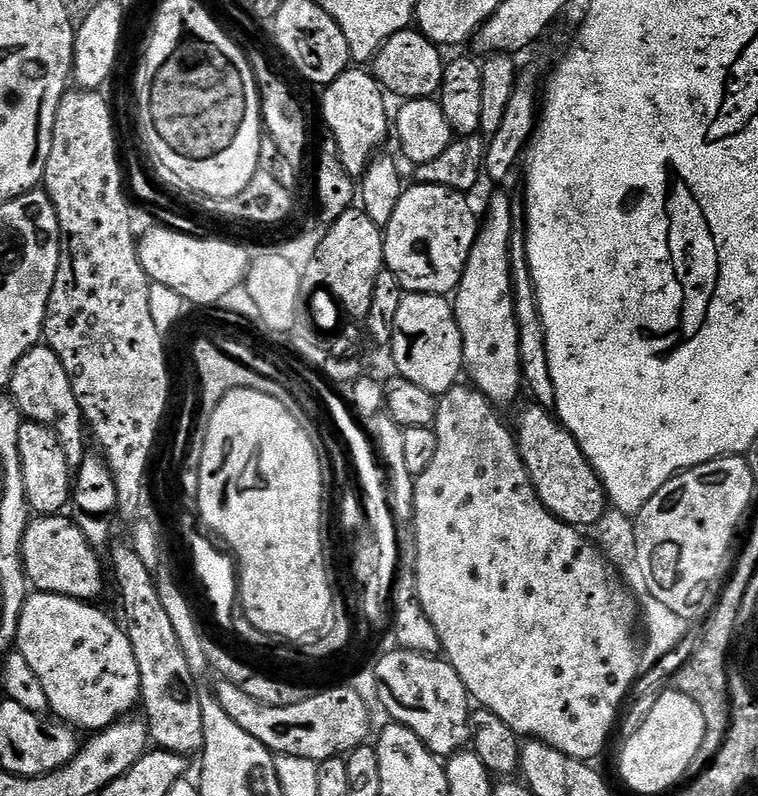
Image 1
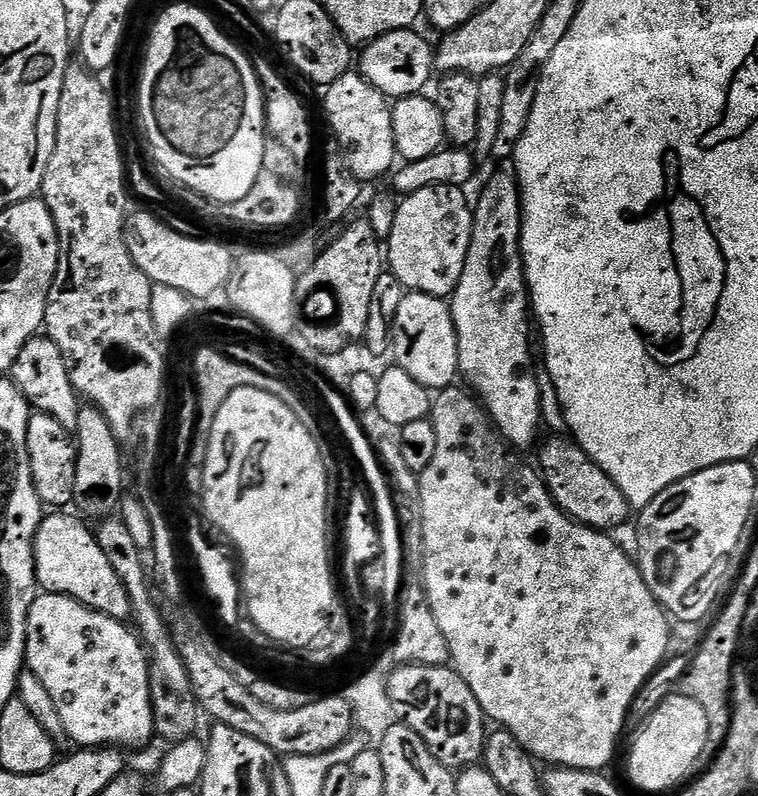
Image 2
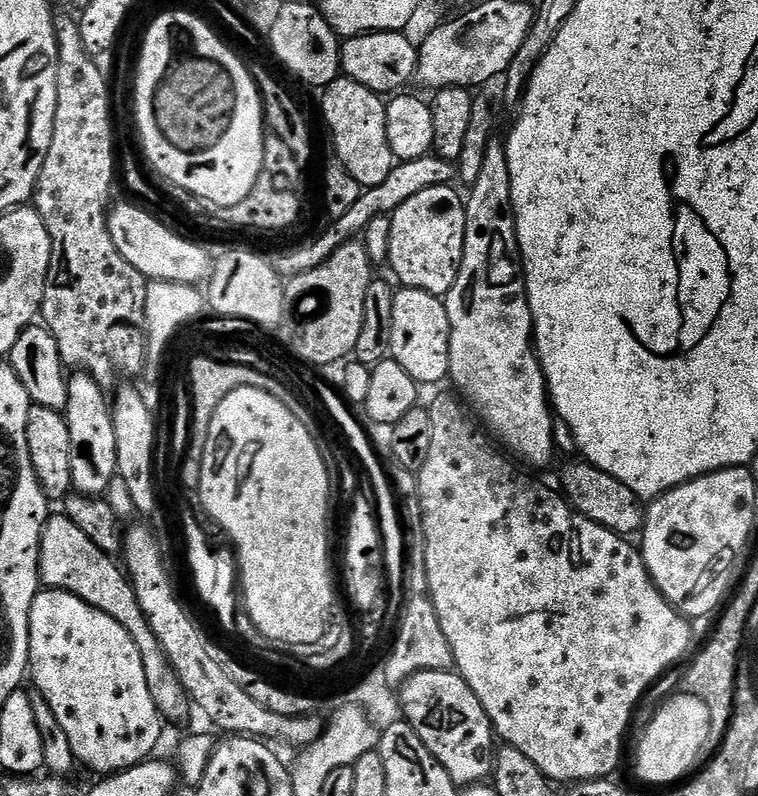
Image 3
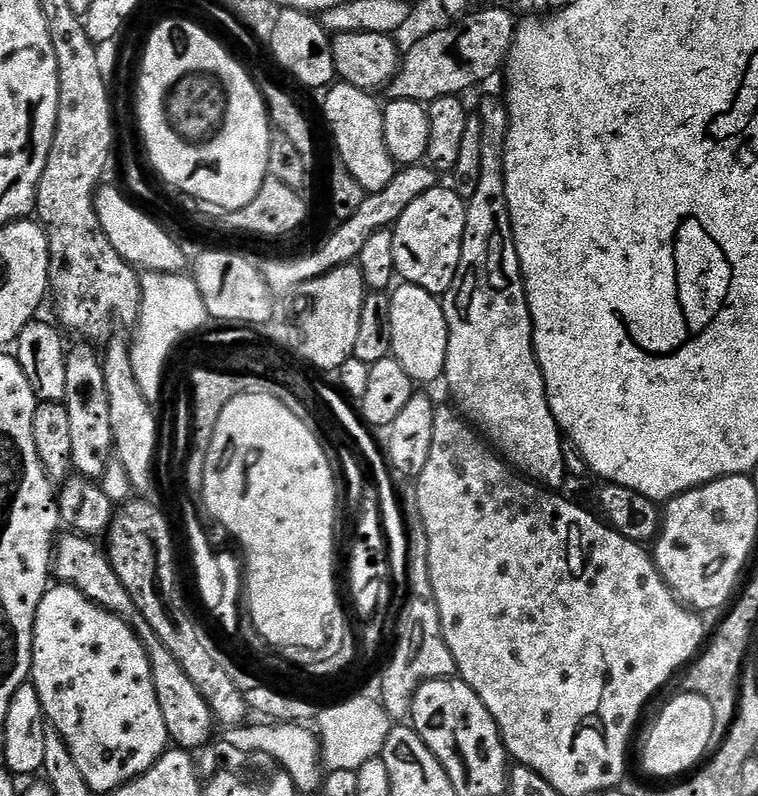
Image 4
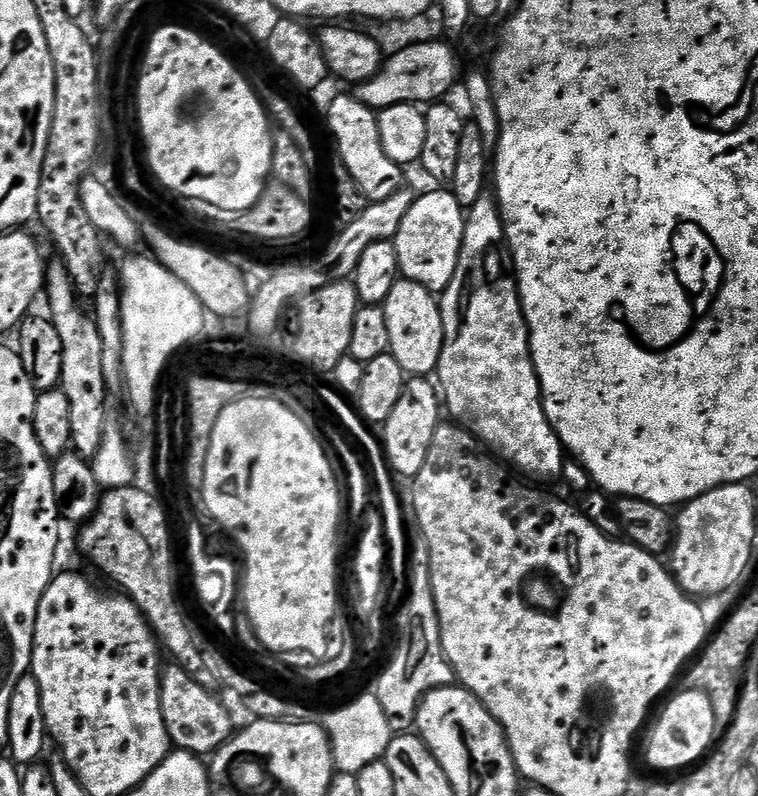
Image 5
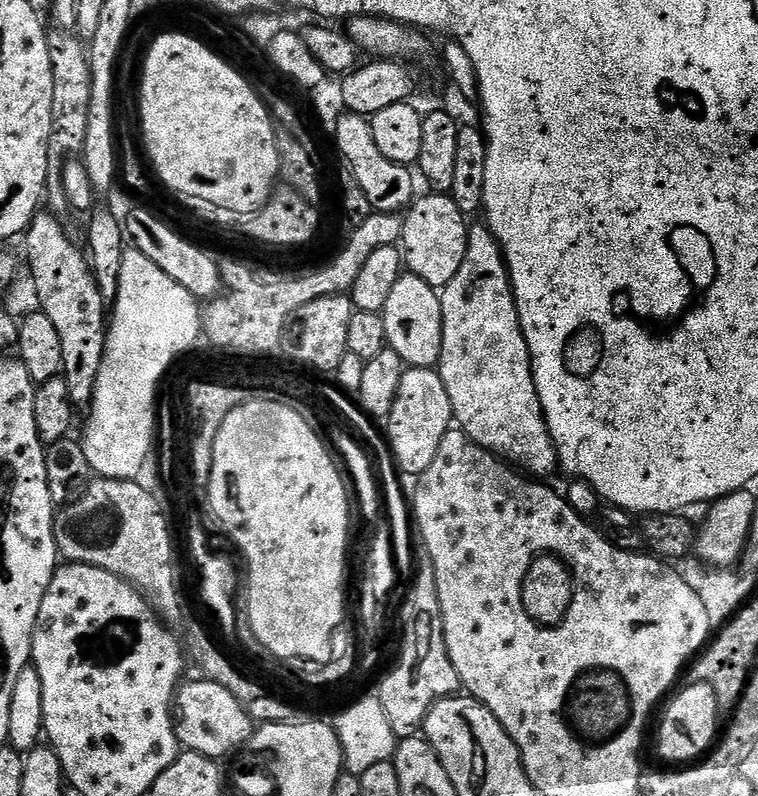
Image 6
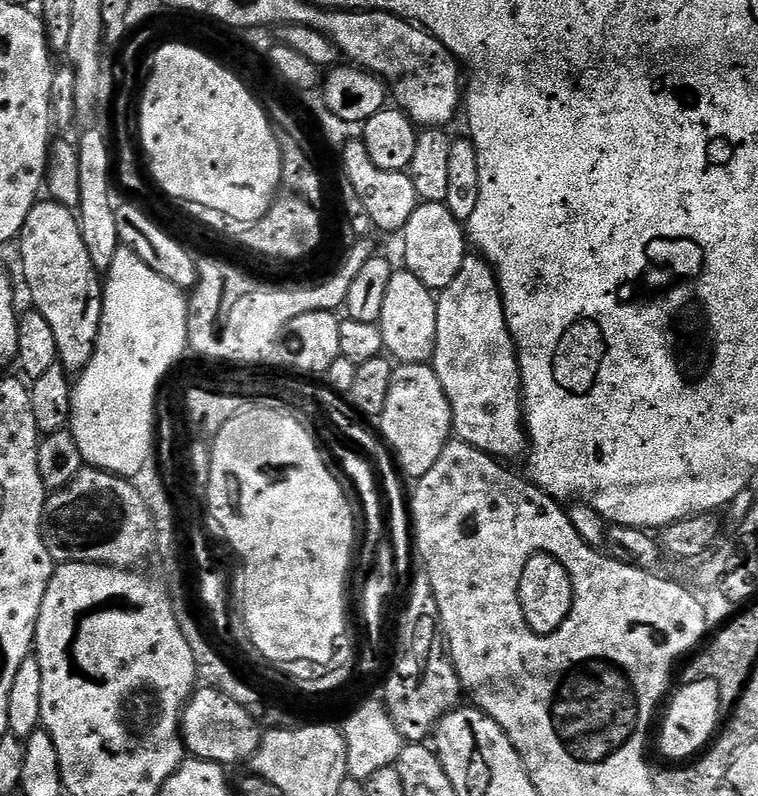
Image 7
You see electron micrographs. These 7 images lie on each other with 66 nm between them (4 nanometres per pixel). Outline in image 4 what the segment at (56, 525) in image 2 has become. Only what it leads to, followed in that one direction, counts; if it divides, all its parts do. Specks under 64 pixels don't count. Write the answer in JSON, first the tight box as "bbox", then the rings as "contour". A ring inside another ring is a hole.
{"bbox":[54,534,214,750],"contour":[[[64,534],[57,539],[54,545],[54,576],[61,584],[70,584],[84,595],[93,600],[99,608],[113,612],[122,618],[136,631],[136,637],[142,642],[146,654],[150,658],[150,674],[154,678],[154,690],[158,694],[158,706],[162,706],[162,722],[166,722],[168,739],[173,745],[185,750],[199,750],[213,739],[214,717],[210,706],[198,694],[194,682],[186,678],[186,670],[178,666],[178,658],[162,646],[162,638],[154,634],[150,622],[142,618],[138,606],[134,606],[134,598],[130,598],[130,590],[122,586],[122,578],[114,574],[114,566],[108,560],[107,551],[100,548],[95,539],[79,534]],[[68,535],[68,536],[64,536]],[[57,576],[57,577],[56,577]]]}

